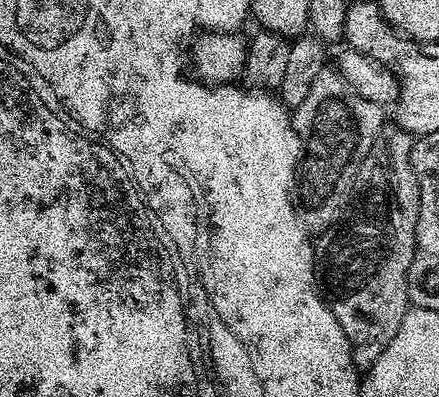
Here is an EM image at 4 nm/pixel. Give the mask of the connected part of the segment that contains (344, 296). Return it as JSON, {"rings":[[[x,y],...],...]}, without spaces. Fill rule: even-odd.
{"rings":[[[396,123],[383,124],[368,155],[360,163],[352,182],[352,200],[338,222],[321,233],[316,241],[316,277],[326,305],[336,315],[336,323],[344,327],[359,370],[368,371],[380,359],[384,347],[392,343],[392,335],[400,331],[400,323],[411,308],[408,295],[408,271],[415,255],[414,228],[420,211],[418,180],[410,165],[415,138]]]}

